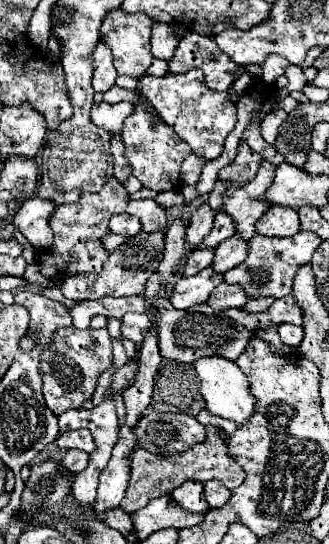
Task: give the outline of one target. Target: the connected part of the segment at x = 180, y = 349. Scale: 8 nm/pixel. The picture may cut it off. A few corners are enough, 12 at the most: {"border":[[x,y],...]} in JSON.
{"border":[[161,287],[156,302],[160,354],[192,364],[236,360],[254,330],[302,324],[294,296],[268,312],[208,304],[176,310]]}

